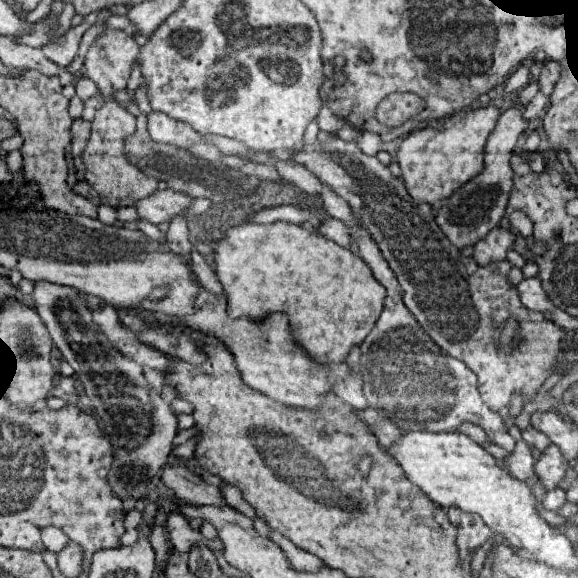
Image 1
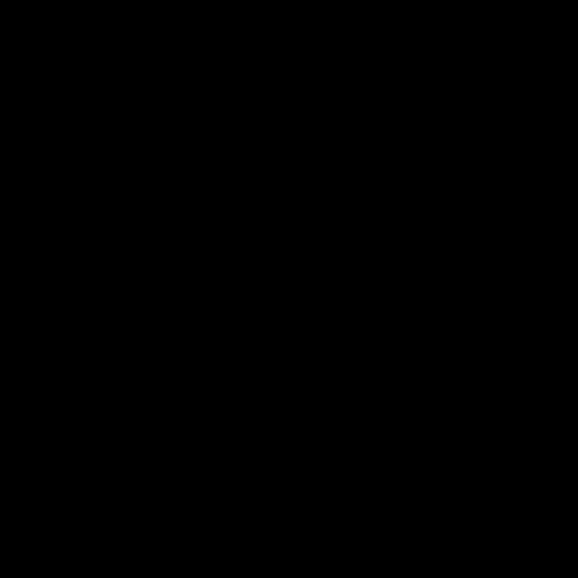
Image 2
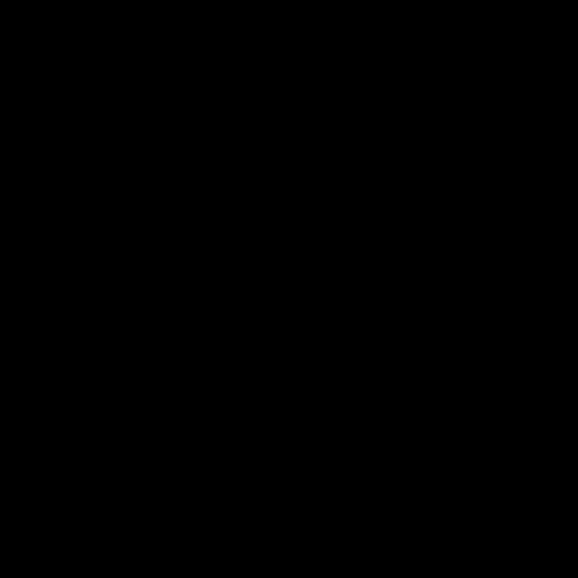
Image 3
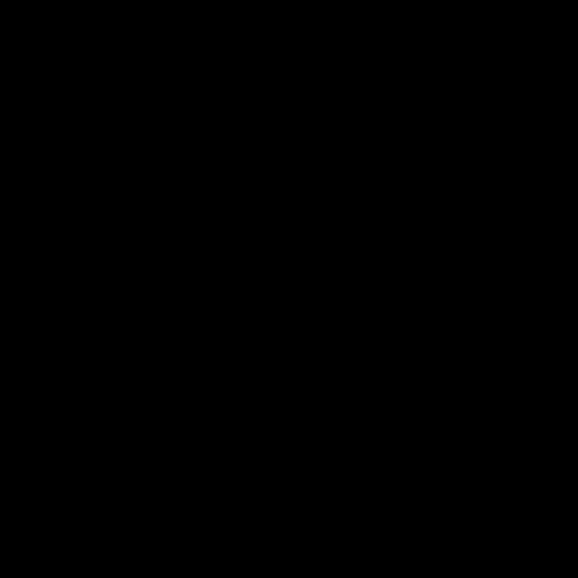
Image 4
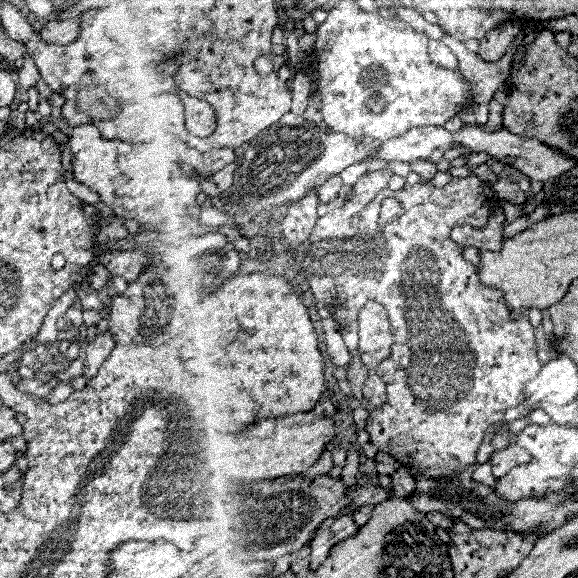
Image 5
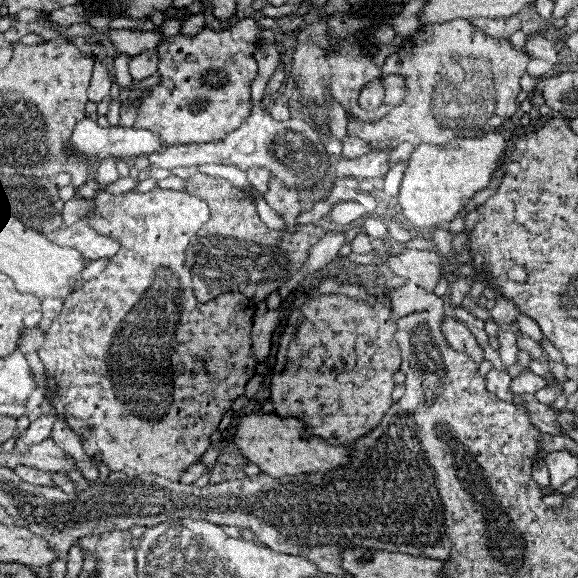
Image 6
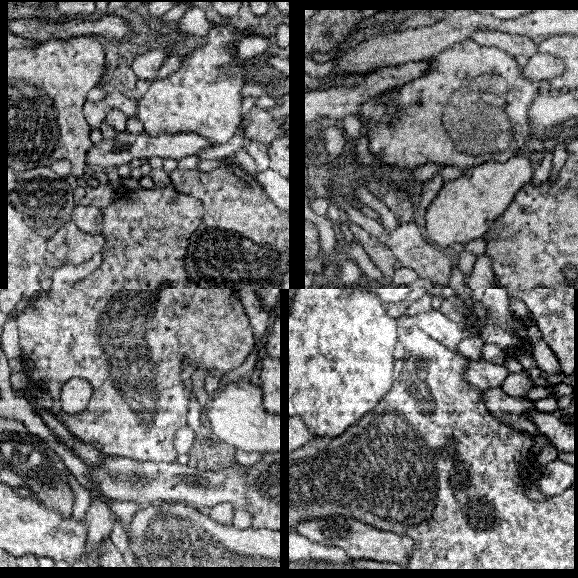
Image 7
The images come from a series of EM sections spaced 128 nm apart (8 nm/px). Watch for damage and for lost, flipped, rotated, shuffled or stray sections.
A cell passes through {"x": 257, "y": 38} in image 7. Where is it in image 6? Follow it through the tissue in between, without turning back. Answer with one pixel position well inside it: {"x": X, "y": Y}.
{"x": 291, "y": 150}

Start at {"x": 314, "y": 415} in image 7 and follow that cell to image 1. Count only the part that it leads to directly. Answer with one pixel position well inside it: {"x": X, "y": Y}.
{"x": 333, "y": 302}

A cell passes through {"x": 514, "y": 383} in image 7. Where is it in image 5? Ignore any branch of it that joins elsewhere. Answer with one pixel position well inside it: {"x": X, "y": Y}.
{"x": 37, "y": 388}

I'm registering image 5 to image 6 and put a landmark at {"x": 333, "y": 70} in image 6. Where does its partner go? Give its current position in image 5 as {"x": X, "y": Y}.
{"x": 241, "y": 93}

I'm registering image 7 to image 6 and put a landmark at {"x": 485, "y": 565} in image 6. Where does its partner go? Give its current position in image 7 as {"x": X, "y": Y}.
{"x": 476, "y": 544}

